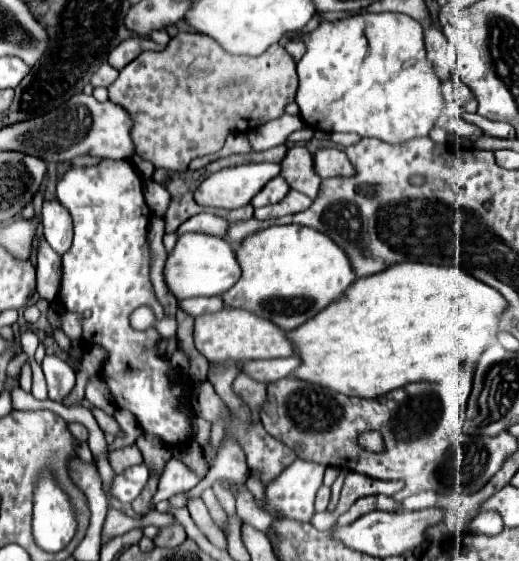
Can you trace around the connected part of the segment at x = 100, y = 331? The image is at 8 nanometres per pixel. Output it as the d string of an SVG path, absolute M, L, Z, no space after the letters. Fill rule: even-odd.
M102 160L98 166L72 168L58 182L56 198L70 210L74 220L74 242L70 250L62 256L62 284L58 298L66 310L92 312L90 318L84 320L82 342L106 348L108 358L102 366L102 378L108 384L116 408L130 410L144 432L162 438L170 446L190 440L190 416L178 410L178 404L182 398L186 398L186 392L180 382L172 382L170 362L160 358L156 352L160 334L156 332L156 328L140 332L130 326L130 314L138 306L150 306L154 310L156 320L164 318L164 310L158 304L150 284L150 250L146 240L150 208L144 202L142 180L138 172L134 170L130 160Z

